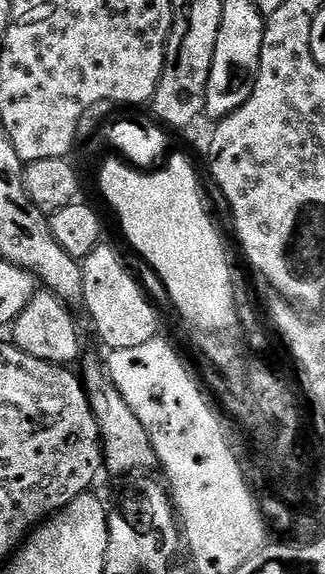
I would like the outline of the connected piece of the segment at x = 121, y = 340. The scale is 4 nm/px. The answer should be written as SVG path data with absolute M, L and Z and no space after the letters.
M99 244L94 251L81 259L82 297L81 305L86 305L94 330L107 351L120 348L136 348L148 340L159 337L158 314L152 303L146 299L142 286L130 275L122 258L110 246Z

